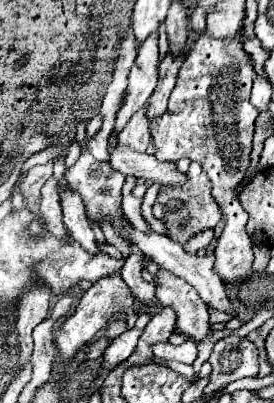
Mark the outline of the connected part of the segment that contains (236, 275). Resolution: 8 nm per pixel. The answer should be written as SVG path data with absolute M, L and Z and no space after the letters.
M202 34L178 72L168 110L164 116L154 120L152 128L158 160L196 160L212 180L214 200L220 204L226 216L226 226L214 250L214 272L224 284L238 284L246 280L254 260L252 242L244 230L248 214L234 194L250 164L254 120L258 116L258 110L250 104L252 78L254 70L242 50L242 34L238 34L230 44Z

